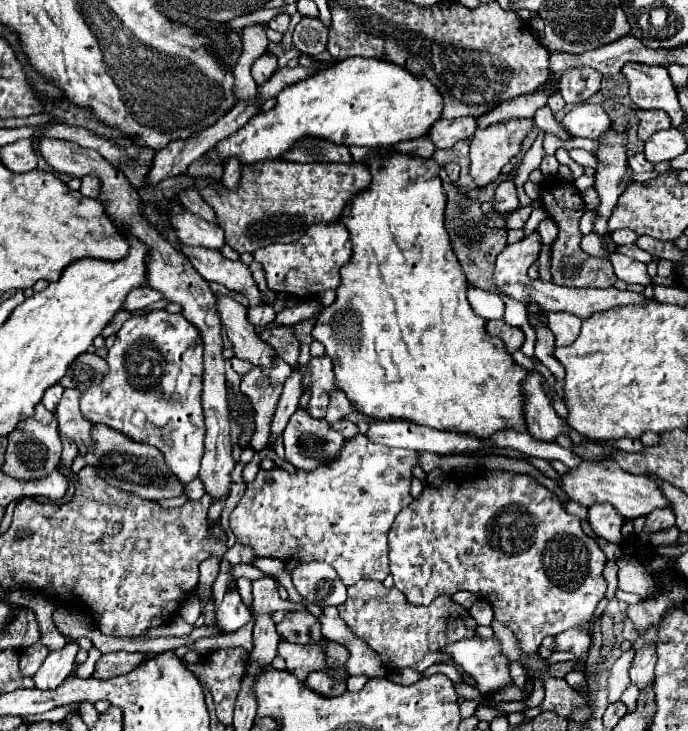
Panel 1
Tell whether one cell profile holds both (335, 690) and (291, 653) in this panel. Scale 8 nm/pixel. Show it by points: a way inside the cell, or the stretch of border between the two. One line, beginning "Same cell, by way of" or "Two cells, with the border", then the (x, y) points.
Two cells, with the border (305, 683), (309, 674), (314, 671), (325, 671), (335, 682), (346, 682)

